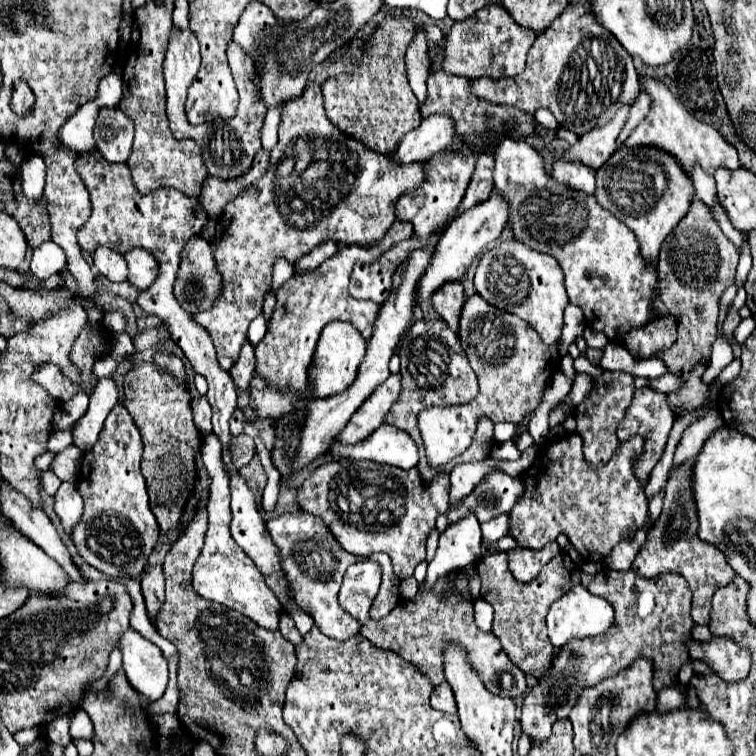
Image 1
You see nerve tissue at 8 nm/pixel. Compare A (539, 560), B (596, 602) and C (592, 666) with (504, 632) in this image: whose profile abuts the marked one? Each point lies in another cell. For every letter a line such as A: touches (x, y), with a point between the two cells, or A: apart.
A: touches (531, 580)
B: touches (547, 612)
C: touches (550, 667)

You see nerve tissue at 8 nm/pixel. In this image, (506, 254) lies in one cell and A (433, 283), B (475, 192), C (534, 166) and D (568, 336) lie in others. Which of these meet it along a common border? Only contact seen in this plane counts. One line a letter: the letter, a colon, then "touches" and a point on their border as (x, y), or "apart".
A: touches (488, 248)
B: apart
C: touches (550, 256)
D: touches (563, 323)

